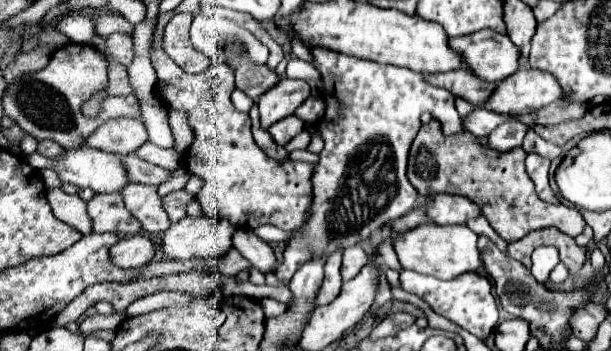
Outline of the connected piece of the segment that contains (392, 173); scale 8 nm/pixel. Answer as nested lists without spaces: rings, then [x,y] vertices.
[[[310,47],[312,65],[322,75],[322,91],[326,111],[322,119],[314,125],[308,125],[306,131],[310,135],[320,135],[324,139],[324,149],[320,153],[318,163],[314,165],[312,175],[312,207],[310,207],[310,219],[292,231],[292,237],[286,241],[284,249],[284,261],[278,267],[276,275],[288,283],[288,279],[304,265],[308,259],[328,257],[338,249],[346,249],[352,245],[362,243],[368,239],[374,231],[382,229],[386,223],[406,215],[416,205],[416,191],[410,187],[410,181],[406,177],[406,163],[408,163],[408,149],[414,141],[414,135],[420,129],[420,115],[422,111],[430,111],[434,119],[438,119],[442,125],[443,133],[454,135],[458,131],[464,131],[462,119],[454,107],[454,95],[442,87],[434,87],[426,83],[422,73],[402,69],[396,65],[382,65],[376,61],[366,61],[358,57],[350,57],[344,53],[336,53],[326,47]]]

